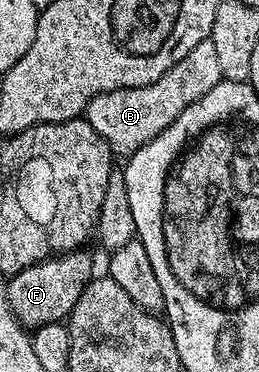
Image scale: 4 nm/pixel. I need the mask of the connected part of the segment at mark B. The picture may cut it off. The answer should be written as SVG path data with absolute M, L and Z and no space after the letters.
M209 37L198 41L174 69L166 69L158 81L141 87L123 87L113 91L104 91L88 103L86 118L88 124L102 137L117 156L127 157L134 154L142 145L154 141L162 129L174 125L178 117L194 101L198 101L214 85L224 79L221 67L218 65L218 56L214 49L214 41Z

